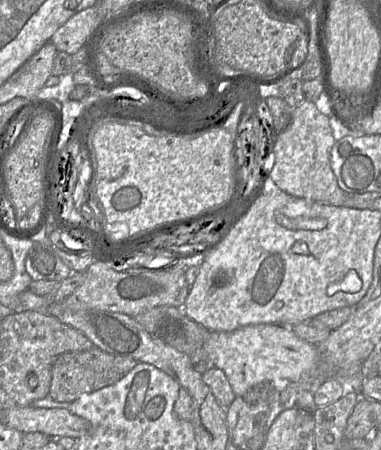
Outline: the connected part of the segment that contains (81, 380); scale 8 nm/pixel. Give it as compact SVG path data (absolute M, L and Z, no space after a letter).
M95 346L83 351L64 352L57 356L52 363L48 396L58 402L71 403L83 393L93 392L117 382L137 363L131 357L113 355Z

